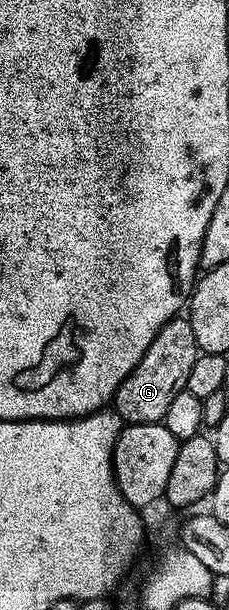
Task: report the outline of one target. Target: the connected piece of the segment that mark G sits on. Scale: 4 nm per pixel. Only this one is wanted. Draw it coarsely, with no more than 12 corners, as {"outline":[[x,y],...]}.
{"outline":[[188,317],[162,325],[116,390],[125,424],[161,422],[197,354]]}

